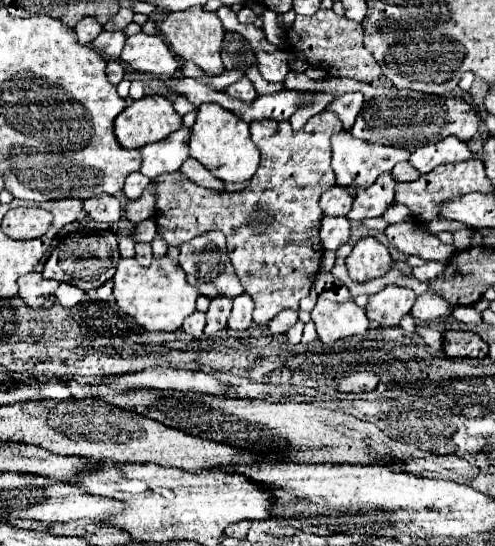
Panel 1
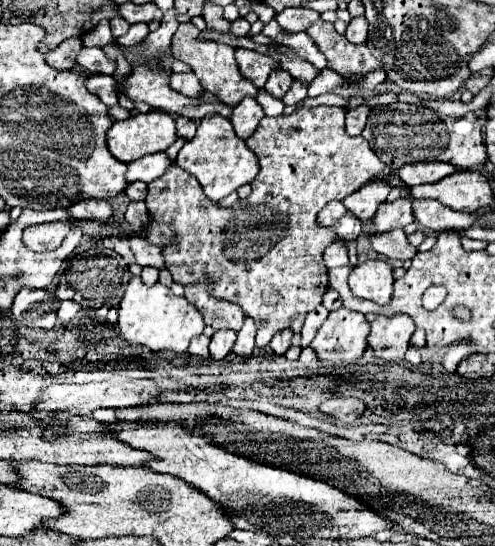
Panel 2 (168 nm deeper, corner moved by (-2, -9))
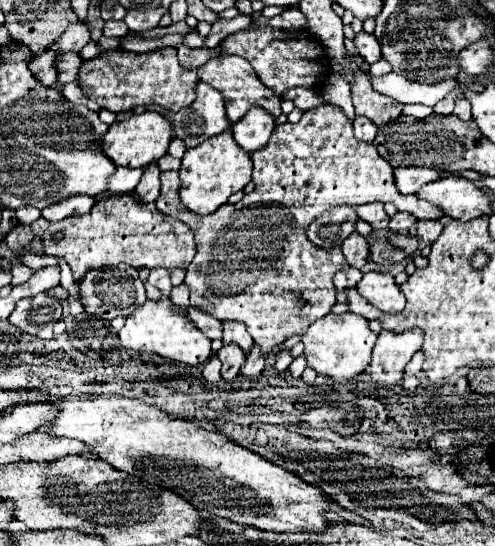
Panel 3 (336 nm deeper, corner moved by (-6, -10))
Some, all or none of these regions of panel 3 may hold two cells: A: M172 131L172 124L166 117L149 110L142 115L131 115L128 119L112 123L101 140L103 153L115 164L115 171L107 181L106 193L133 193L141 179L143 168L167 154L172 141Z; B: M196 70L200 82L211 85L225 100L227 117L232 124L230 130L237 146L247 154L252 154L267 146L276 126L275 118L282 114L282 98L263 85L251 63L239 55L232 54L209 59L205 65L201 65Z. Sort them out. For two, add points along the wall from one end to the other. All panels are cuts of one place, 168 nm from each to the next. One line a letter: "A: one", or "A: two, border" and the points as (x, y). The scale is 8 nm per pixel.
A: two, border (115, 166), (129, 167), (142, 168)
B: two, border (274, 118), (266, 110), (255, 106), (232, 124)

